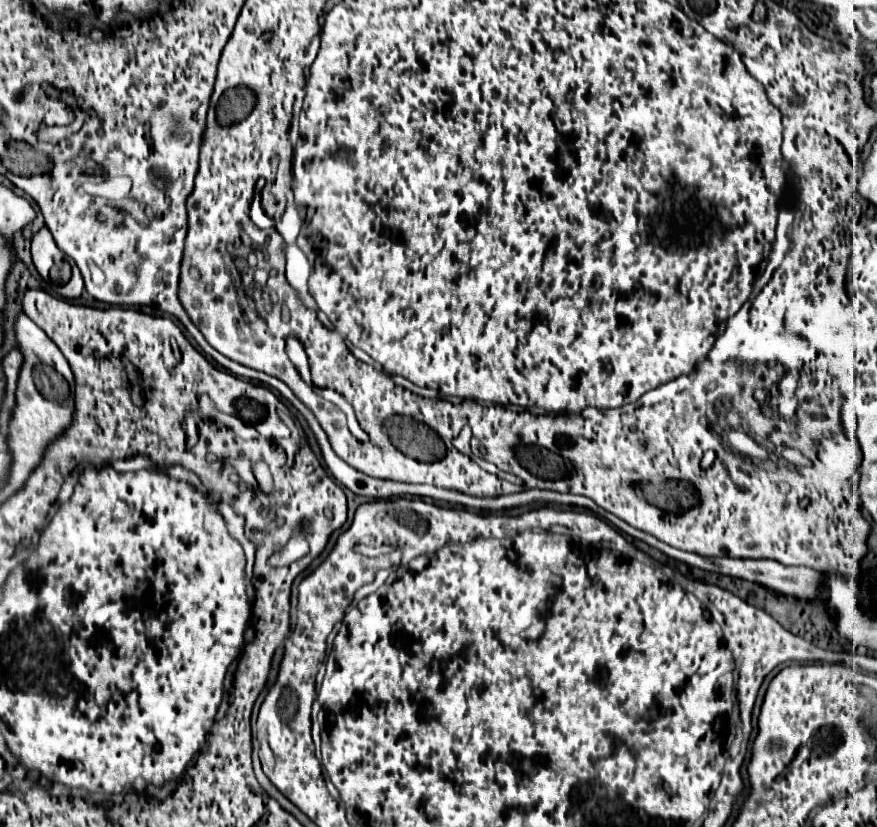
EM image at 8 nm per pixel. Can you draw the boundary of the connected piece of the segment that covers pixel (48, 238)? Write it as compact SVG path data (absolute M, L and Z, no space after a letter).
M42 227L34 239L32 239L32 261L44 281L50 283L50 273L48 267L54 267L56 261L64 261L65 254L56 247L50 231Z

